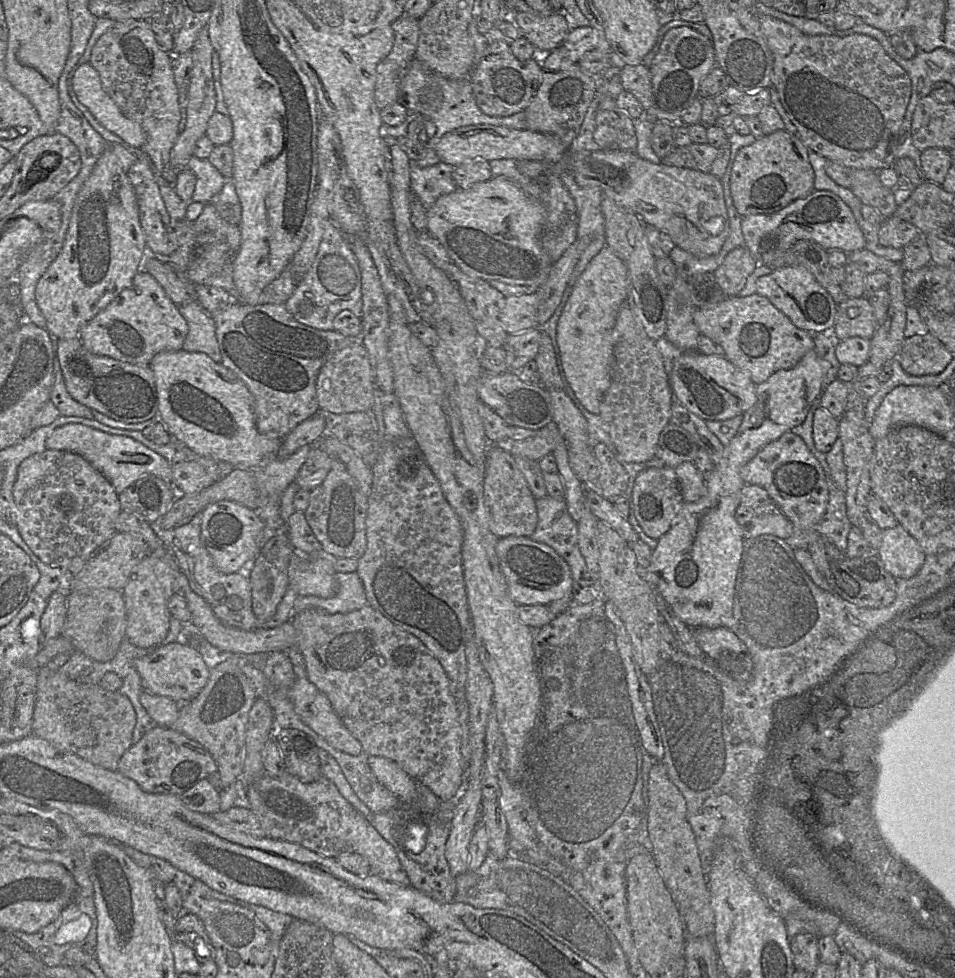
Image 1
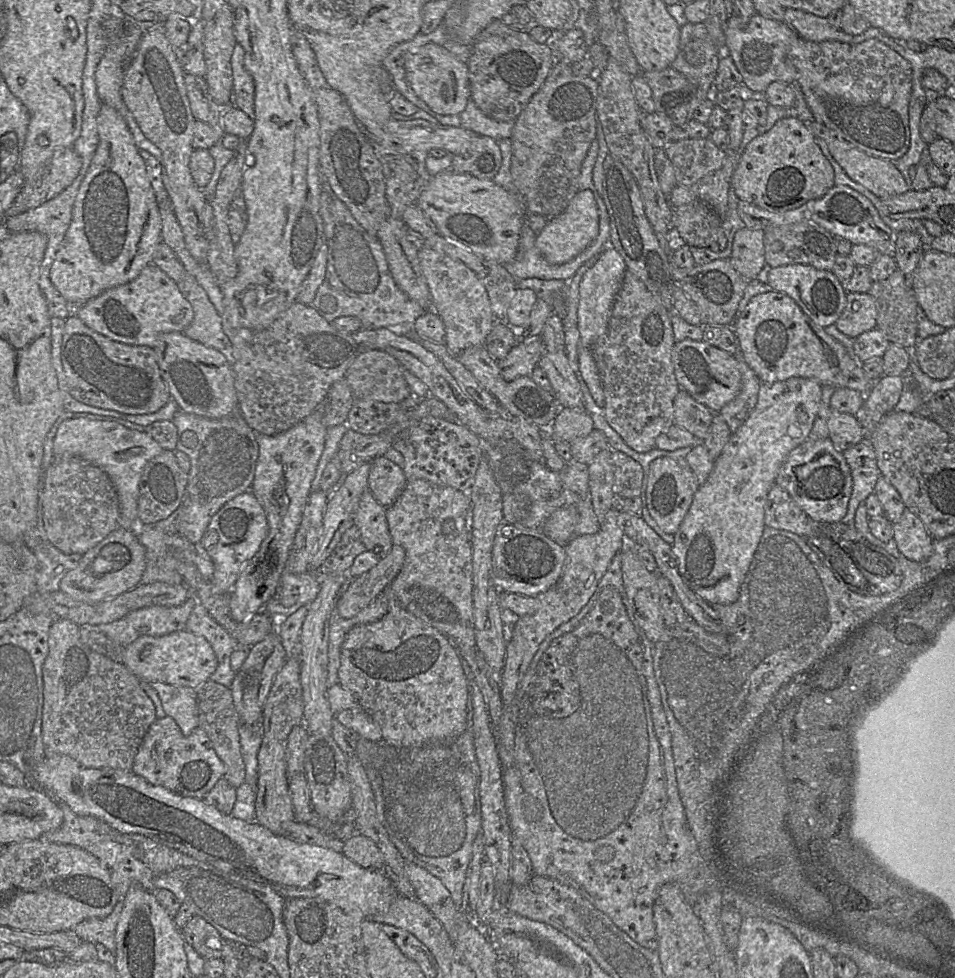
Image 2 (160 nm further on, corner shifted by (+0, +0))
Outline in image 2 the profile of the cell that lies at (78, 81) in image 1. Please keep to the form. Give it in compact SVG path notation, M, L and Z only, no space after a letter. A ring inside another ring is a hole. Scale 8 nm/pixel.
M104 53L95 72L98 96L102 103L116 109L125 119L137 147L161 161L161 151L144 136L122 99L125 65L126 60L109 60L109 53Z

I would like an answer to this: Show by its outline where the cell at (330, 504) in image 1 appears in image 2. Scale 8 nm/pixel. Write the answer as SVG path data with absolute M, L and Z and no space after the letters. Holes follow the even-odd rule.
M366 490L361 496L354 524L366 551L373 551L380 558L387 556L394 545L389 533L386 508Z

